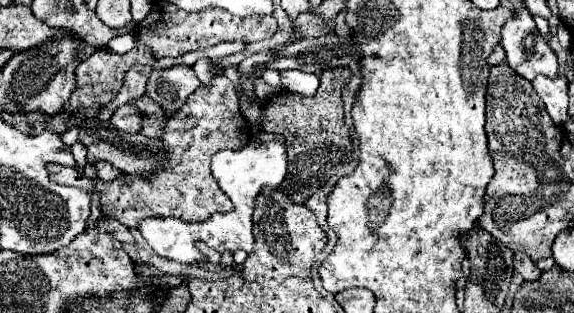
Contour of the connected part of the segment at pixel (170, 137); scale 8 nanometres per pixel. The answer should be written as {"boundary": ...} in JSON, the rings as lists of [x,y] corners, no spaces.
{"boundary":[[[219,75],[213,79],[209,89],[199,87],[189,95],[187,103],[167,121],[163,143],[169,149],[169,161],[175,161],[175,169],[161,171],[157,177],[149,181],[141,181],[139,177],[123,173],[117,181],[91,181],[83,177],[77,169],[61,167],[57,163],[49,163],[49,177],[55,183],[75,185],[85,189],[87,193],[97,191],[101,195],[101,211],[115,215],[129,229],[137,227],[137,221],[145,217],[179,217],[183,221],[205,221],[213,213],[225,213],[231,209],[231,201],[219,189],[211,175],[211,157],[221,149],[241,149],[249,143],[249,121],[241,115],[239,99],[235,95],[233,83]]]}

